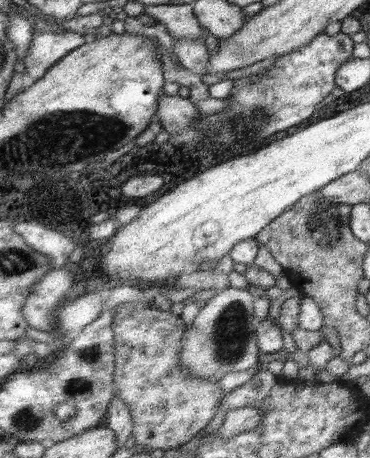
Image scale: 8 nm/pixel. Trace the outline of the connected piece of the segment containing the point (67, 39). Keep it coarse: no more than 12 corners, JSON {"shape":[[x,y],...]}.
{"shape":[[35,29],[25,74],[39,80],[90,38]]}

